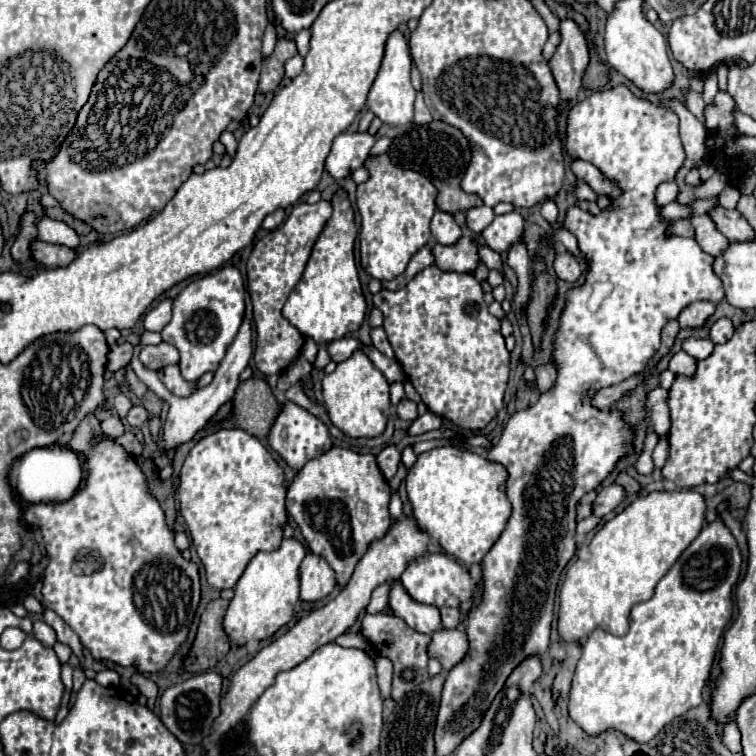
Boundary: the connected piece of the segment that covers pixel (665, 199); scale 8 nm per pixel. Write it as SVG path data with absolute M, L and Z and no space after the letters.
M672 180L658 184L658 188L656 188L656 204L660 204L660 206L670 204L676 198L676 192L678 192L678 188L676 188L676 182L672 182Z

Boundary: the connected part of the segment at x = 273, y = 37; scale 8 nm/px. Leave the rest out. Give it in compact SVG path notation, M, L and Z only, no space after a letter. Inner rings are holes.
M270 22L264 31L262 39L263 57L269 56L273 52L276 42L277 42L277 35L276 35L275 25L274 23Z

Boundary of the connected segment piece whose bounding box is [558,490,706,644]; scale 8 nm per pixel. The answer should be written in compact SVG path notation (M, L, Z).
M676 490L676 492L650 492L638 496L612 520L608 520L602 530L598 530L590 542L590 560L576 560L560 586L560 610L558 610L558 632L568 642L586 642L590 632L600 626L616 636L628 632L628 618L634 604L650 600L658 580L670 570L678 556L690 546L690 542L700 534L704 526L706 498L696 490Z

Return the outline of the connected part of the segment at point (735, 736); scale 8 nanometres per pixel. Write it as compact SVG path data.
M730 718L730 722L724 724L722 742L730 752L740 752L740 730L738 730L734 718Z

